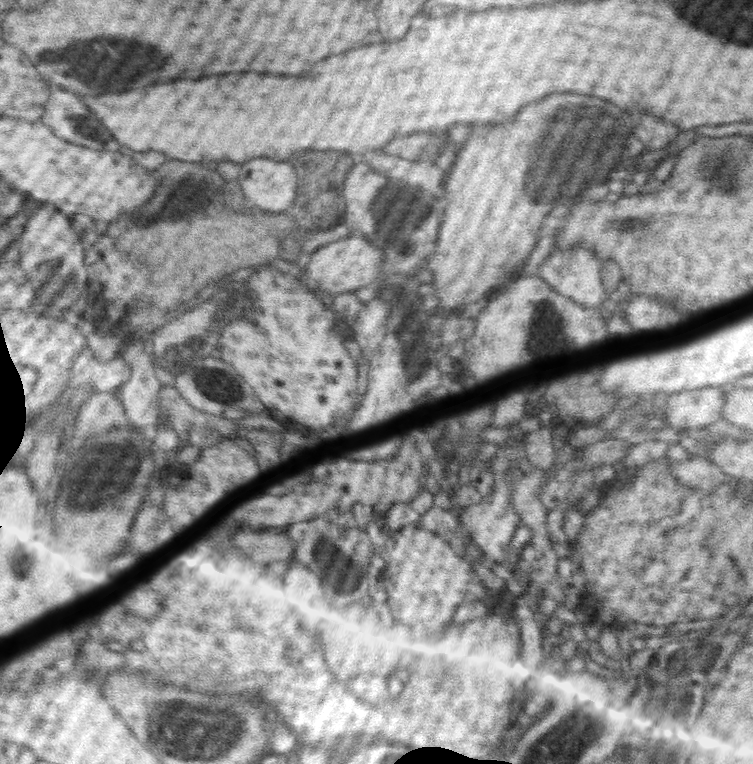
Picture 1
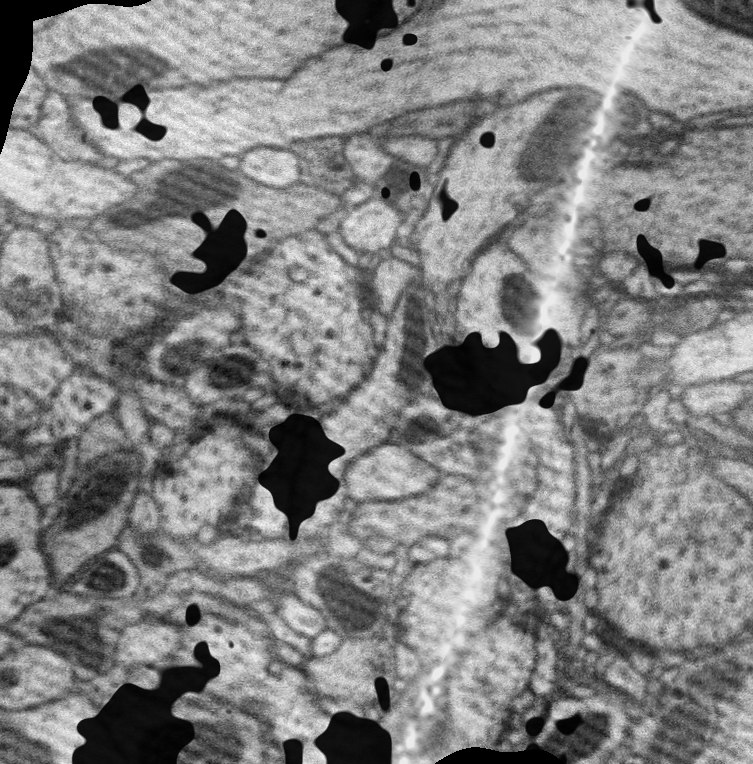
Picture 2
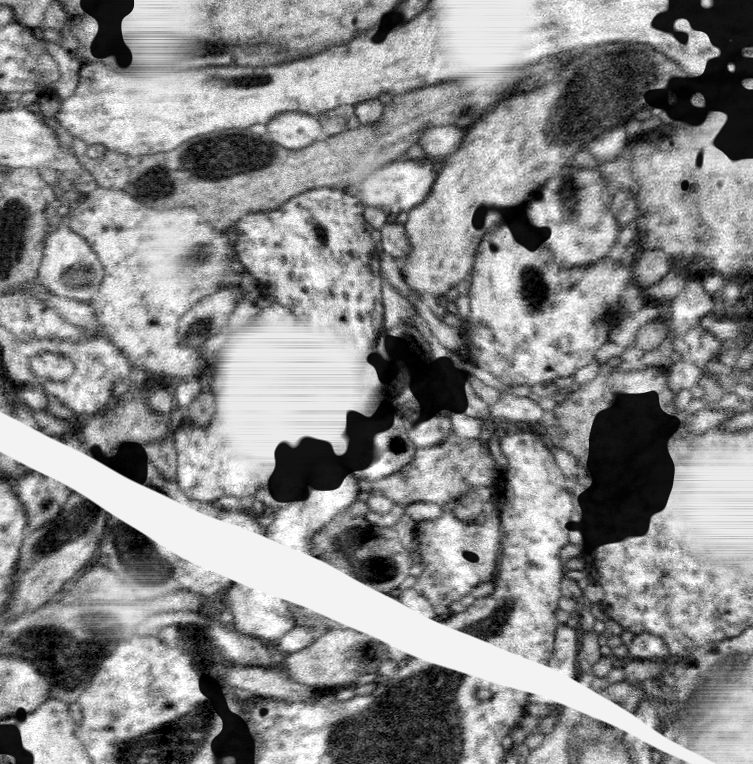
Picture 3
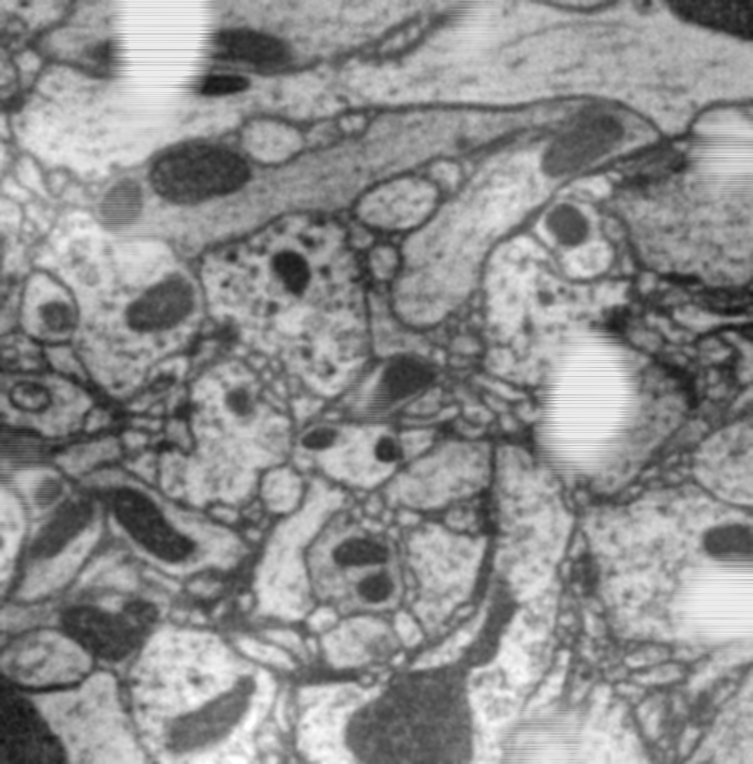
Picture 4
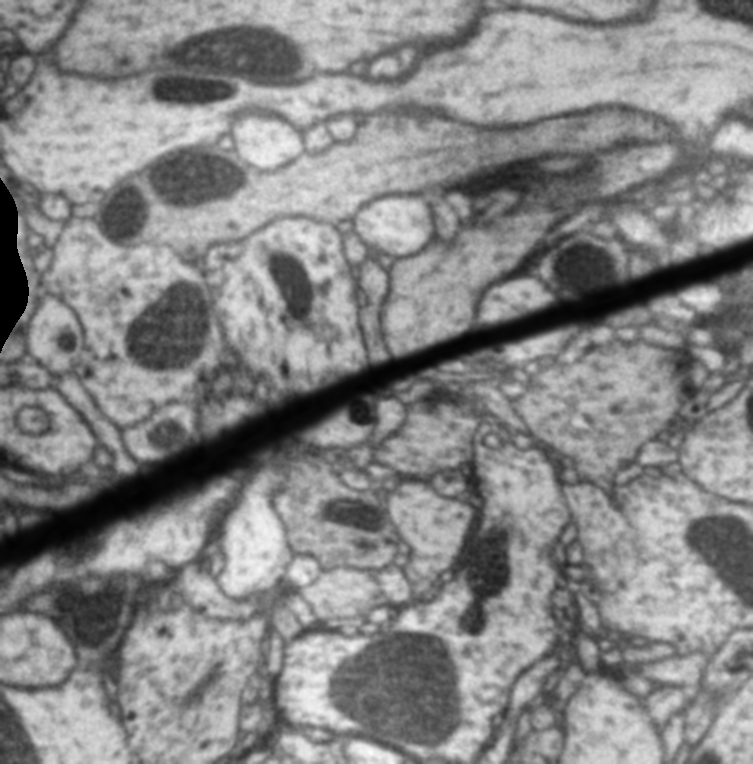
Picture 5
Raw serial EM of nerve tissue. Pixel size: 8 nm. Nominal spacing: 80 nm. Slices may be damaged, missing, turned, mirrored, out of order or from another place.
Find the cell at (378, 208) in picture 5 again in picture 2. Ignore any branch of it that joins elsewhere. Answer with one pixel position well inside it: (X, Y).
(369, 227)

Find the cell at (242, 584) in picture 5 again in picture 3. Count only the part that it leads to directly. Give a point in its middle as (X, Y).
(256, 598)

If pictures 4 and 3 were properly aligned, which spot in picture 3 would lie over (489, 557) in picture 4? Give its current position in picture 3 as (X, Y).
(497, 542)

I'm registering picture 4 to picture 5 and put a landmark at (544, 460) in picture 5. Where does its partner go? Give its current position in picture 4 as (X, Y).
(556, 481)

